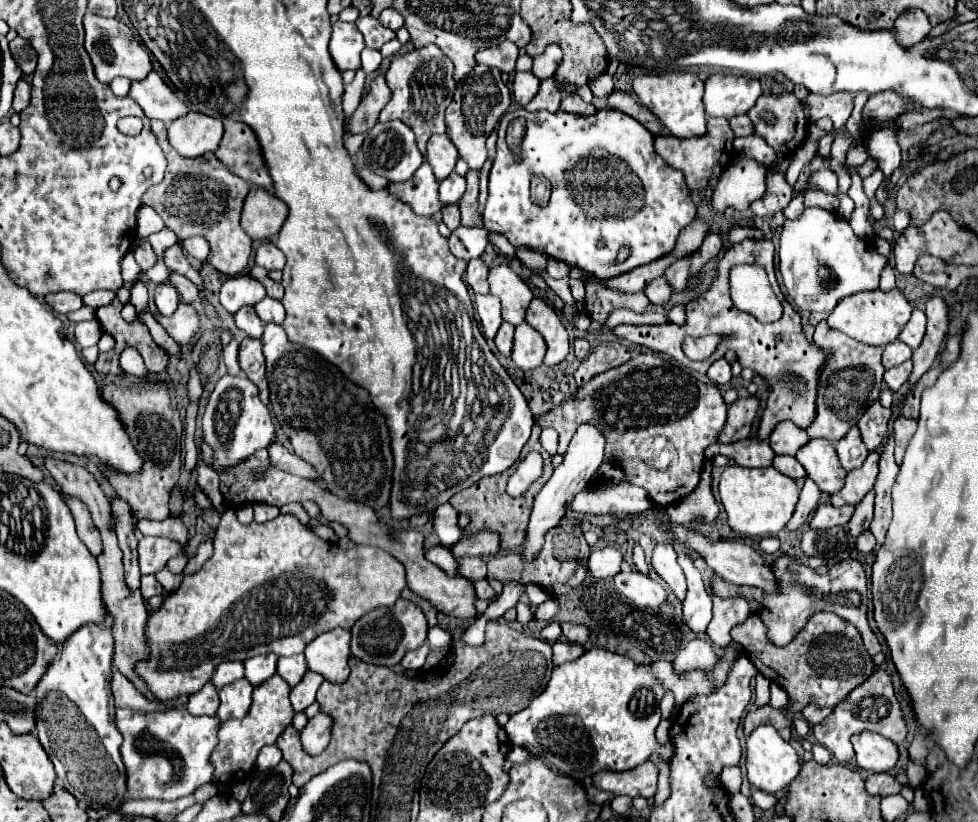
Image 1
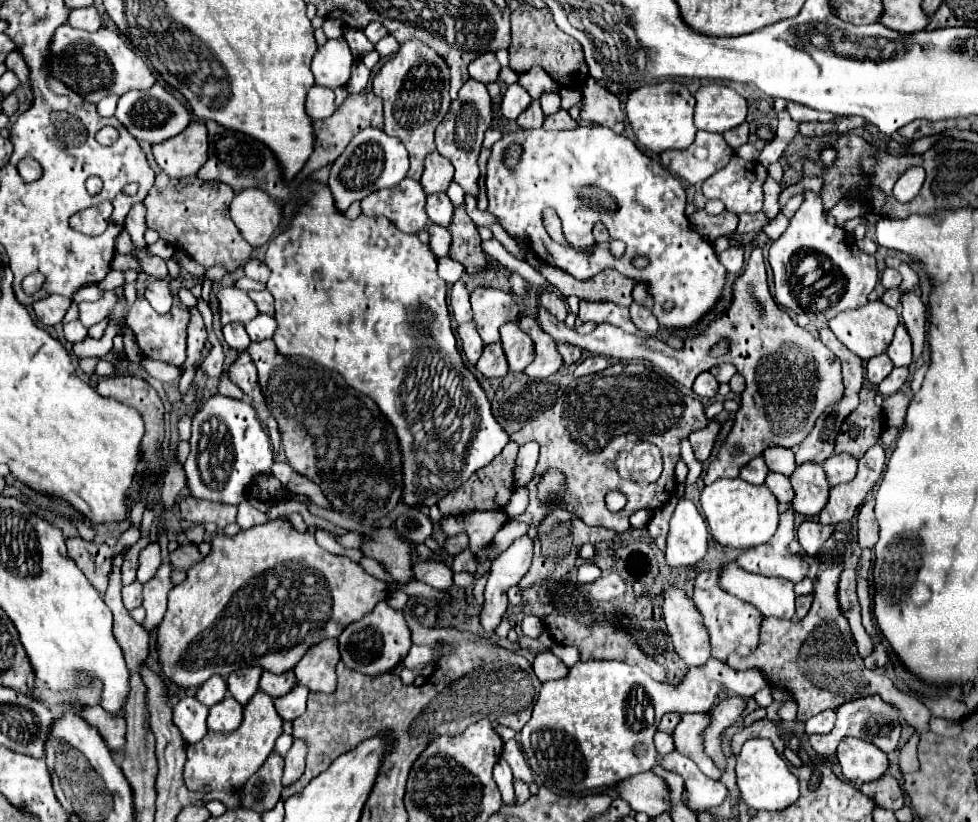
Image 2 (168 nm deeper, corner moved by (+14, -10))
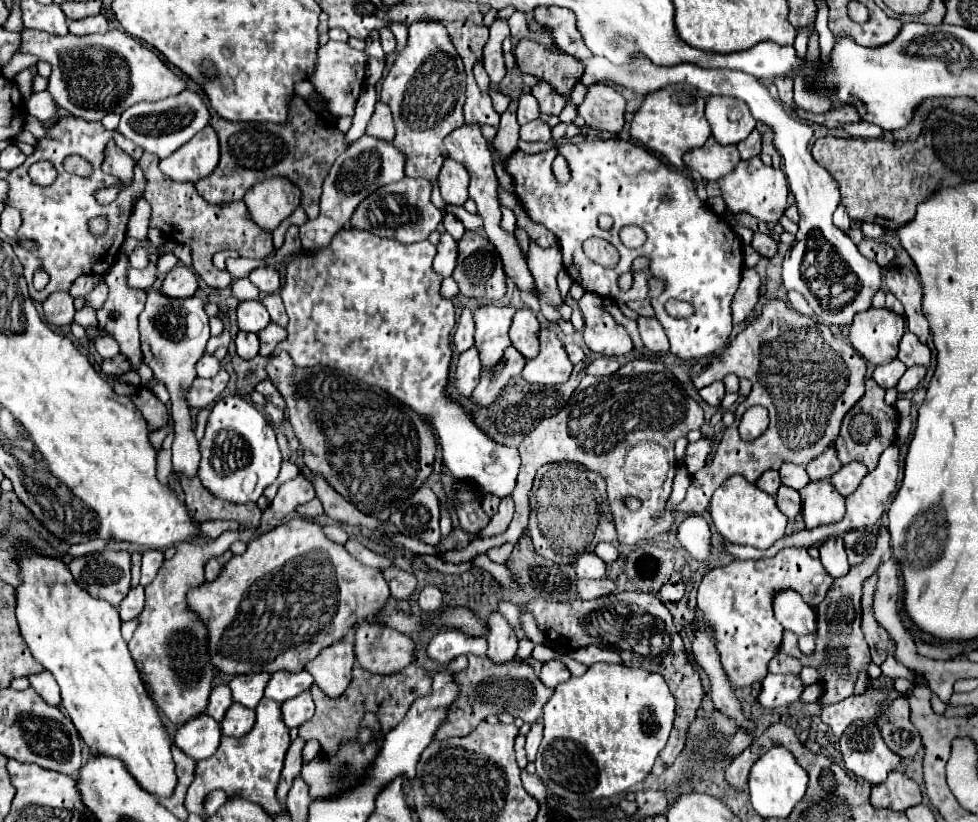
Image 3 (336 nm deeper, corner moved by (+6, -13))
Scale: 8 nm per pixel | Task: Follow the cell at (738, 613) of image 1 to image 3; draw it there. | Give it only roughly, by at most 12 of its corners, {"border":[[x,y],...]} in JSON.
{"border":[[797,548],[709,570],[697,608],[727,678],[767,676],[775,592],[815,608],[833,578]]}

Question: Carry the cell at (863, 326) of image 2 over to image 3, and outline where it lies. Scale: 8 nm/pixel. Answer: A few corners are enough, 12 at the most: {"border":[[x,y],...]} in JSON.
{"border":[[869,308],[851,324],[853,348],[873,366],[897,358],[905,320]]}

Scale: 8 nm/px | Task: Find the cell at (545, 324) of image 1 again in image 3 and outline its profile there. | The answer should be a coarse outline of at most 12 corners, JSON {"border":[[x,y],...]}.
{"border":[[541,330],[539,354],[521,376],[529,384],[567,382],[573,364],[553,330]]}

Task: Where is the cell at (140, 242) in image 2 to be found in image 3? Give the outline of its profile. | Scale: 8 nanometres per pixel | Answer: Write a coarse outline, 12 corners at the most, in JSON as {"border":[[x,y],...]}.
{"border":[[149,204],[133,206],[127,236],[143,240],[149,228]]}

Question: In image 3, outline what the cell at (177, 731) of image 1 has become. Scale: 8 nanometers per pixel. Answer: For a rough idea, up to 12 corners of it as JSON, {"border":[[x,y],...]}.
{"border":[[49,672],[29,676],[31,688],[45,702],[61,704],[59,692],[53,690]]}

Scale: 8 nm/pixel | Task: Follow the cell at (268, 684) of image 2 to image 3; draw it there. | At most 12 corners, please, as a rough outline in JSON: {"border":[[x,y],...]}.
{"border":[[275,672],[265,698],[285,702],[309,690],[313,676],[301,672]]}

